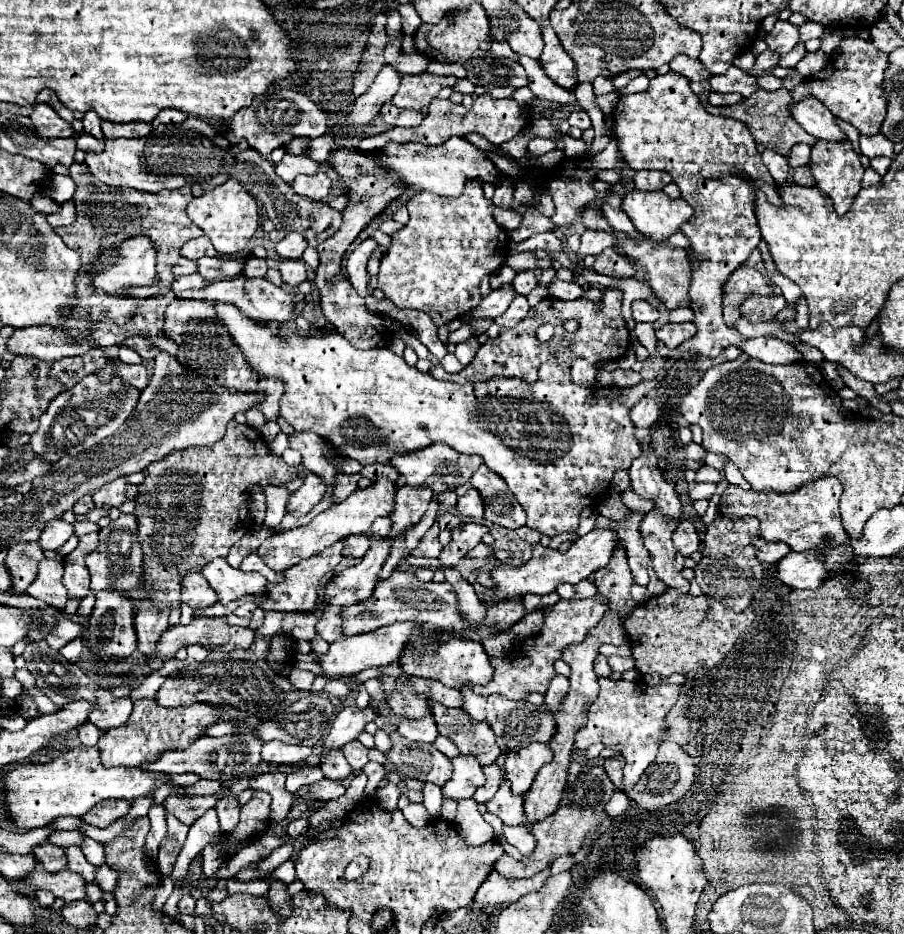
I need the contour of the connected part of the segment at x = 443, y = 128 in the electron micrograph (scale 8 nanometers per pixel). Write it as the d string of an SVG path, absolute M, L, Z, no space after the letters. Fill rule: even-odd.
M489 93L479 95L469 109L463 105L455 105L449 99L433 99L429 105L429 113L425 115L423 123L417 127L391 127L385 133L365 137L359 141L357 149L361 153L377 153L385 149L387 143L423 143L423 145L443 145L451 137L465 137L469 133L483 135L489 143L501 145L515 135L519 135L527 127L527 119L523 115L523 109L513 99L493 99Z

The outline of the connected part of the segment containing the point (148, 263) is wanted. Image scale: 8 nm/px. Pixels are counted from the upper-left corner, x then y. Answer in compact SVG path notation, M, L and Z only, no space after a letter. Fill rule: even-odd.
M133 237L121 243L117 249L109 249L101 255L95 269L101 269L95 275L89 275L97 289L107 293L117 293L121 289L137 287L137 285L151 285L157 277L155 271L157 253L147 237ZM115 255L117 263L107 263L105 259Z

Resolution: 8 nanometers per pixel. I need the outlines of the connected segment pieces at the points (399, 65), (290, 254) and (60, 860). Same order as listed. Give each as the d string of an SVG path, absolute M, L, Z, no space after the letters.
M385 49L385 61L391 63L397 71L425 71L429 65L427 57L419 53L403 53L401 49Z
M287 233L287 237L275 245L277 255L283 259L301 259L305 249L307 249L307 241L299 233Z
M43 841L43 843L35 845L31 853L37 857L37 861L39 861L47 871L57 873L57 871L61 871L61 869L67 869L67 857L65 857L63 849L51 845L49 841Z

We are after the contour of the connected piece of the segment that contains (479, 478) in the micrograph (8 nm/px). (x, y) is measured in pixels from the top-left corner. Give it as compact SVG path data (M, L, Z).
M481 465L471 477L473 489L479 491L485 503L485 519L507 529L519 529L525 525L525 511L511 495L499 475Z

